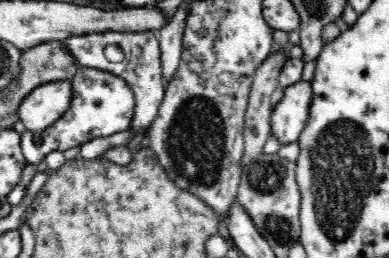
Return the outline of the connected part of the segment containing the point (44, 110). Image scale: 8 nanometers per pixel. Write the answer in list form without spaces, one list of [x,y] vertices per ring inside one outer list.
[[[71,80],[44,84],[33,89],[29,96],[20,101],[18,117],[27,129],[40,134],[70,107],[73,97],[71,89]]]

